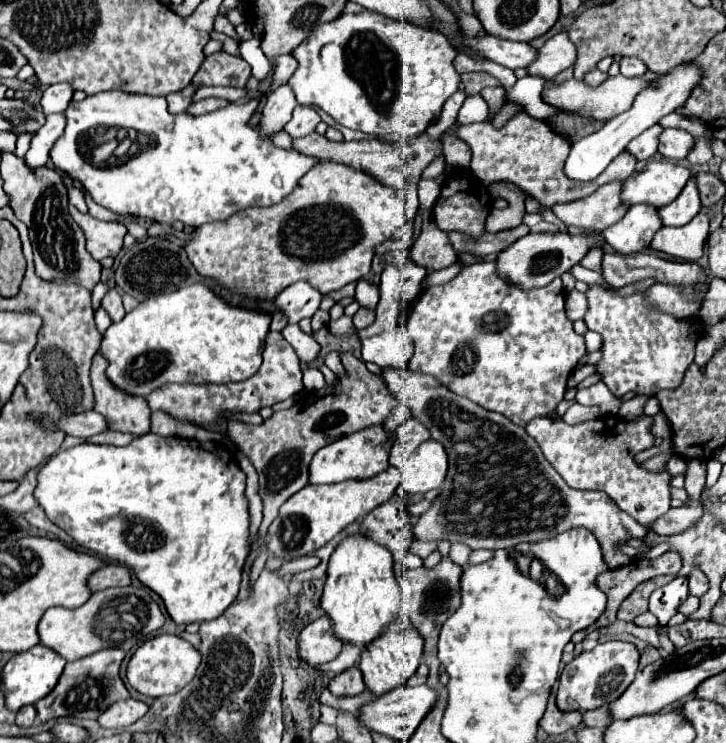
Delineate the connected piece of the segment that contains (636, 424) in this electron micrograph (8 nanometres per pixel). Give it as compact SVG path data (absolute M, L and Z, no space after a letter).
M553 414L533 418L527 422L527 434L539 444L543 456L559 472L559 476L577 490L603 490L615 500L615 504L633 516L639 524L649 528L661 514L671 508L671 474L667 468L651 472L635 462L635 454L655 444L651 432L653 416L641 414L639 418L625 422L617 416L603 416L603 430L593 430L591 420L581 424L567 424Z

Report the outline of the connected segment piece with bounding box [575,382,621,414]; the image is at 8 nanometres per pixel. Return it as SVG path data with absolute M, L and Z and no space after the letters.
M597 382L589 388L581 388L577 392L575 400L583 406L599 406L603 410L603 414L617 414L619 406L621 406L621 400L615 398L603 382Z

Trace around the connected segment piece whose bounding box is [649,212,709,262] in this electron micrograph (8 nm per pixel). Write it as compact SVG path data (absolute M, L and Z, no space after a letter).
M699 212L685 226L679 226L679 228L663 226L653 236L649 246L667 256L673 256L685 262L693 262L701 258L707 234L709 234L709 218L703 212Z

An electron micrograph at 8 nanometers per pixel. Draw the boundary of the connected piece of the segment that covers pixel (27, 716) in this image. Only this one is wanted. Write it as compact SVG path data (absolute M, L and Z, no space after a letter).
M29 704L29 706L23 706L19 712L17 712L17 720L15 720L15 724L17 726L31 726L33 722L35 722L35 706L33 704Z

